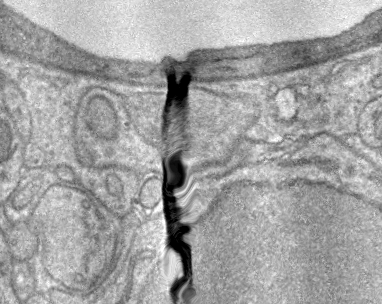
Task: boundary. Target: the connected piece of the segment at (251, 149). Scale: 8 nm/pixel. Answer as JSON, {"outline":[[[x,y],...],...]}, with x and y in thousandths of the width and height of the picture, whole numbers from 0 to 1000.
{"outline":[[[639,454],[613,513],[599,533],[579,546],[542,546],[529,553],[529,586],[542,579],[579,579],[626,549],[631,539],[675,536],[720,526],[759,510],[783,493],[796,461],[743,461],[707,470],[704,464],[665,467]]]}

